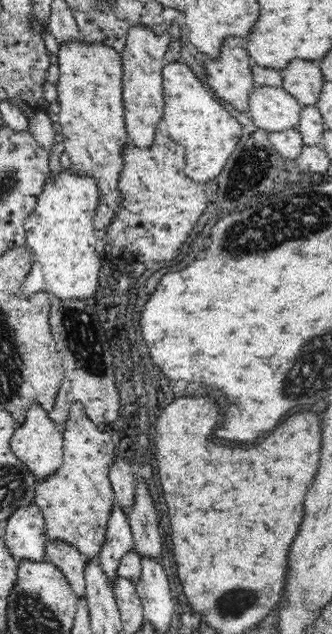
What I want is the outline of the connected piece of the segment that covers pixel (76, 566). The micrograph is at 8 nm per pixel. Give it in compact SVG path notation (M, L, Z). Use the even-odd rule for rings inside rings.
M48 540L45 560L57 566L62 574L66 576L72 587L73 593L78 599L86 596L85 574L83 566L87 559L73 546L63 541Z

